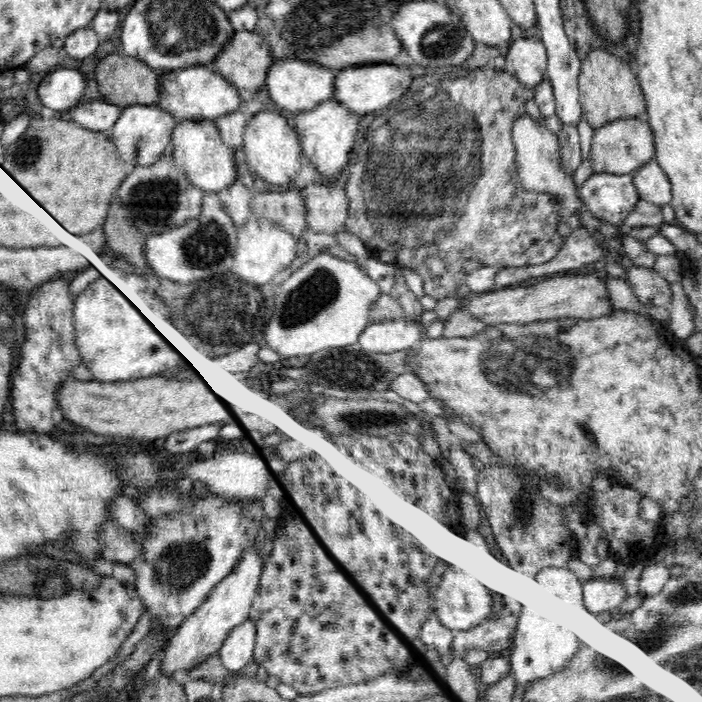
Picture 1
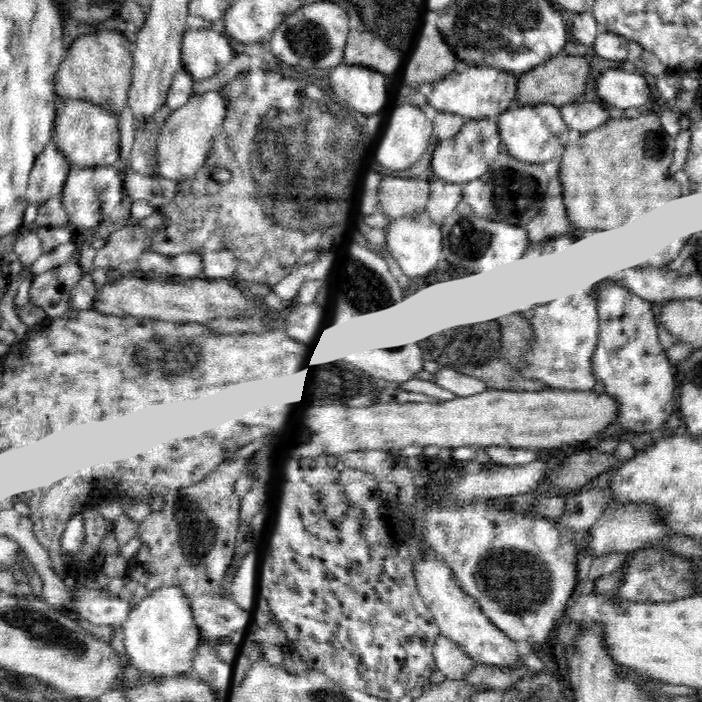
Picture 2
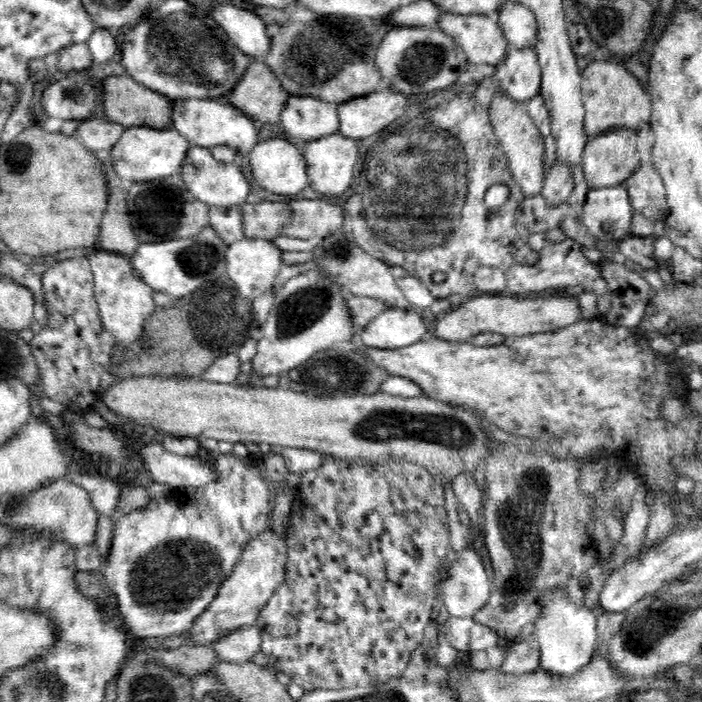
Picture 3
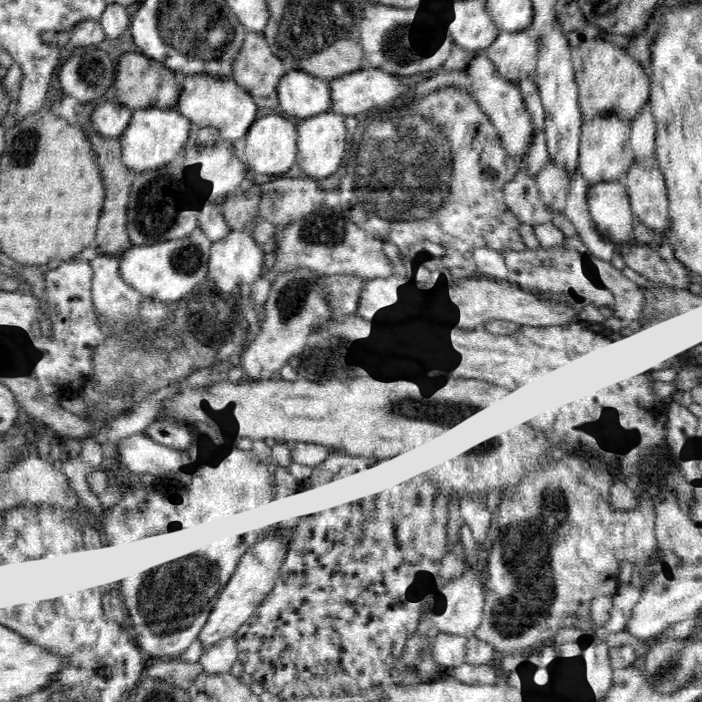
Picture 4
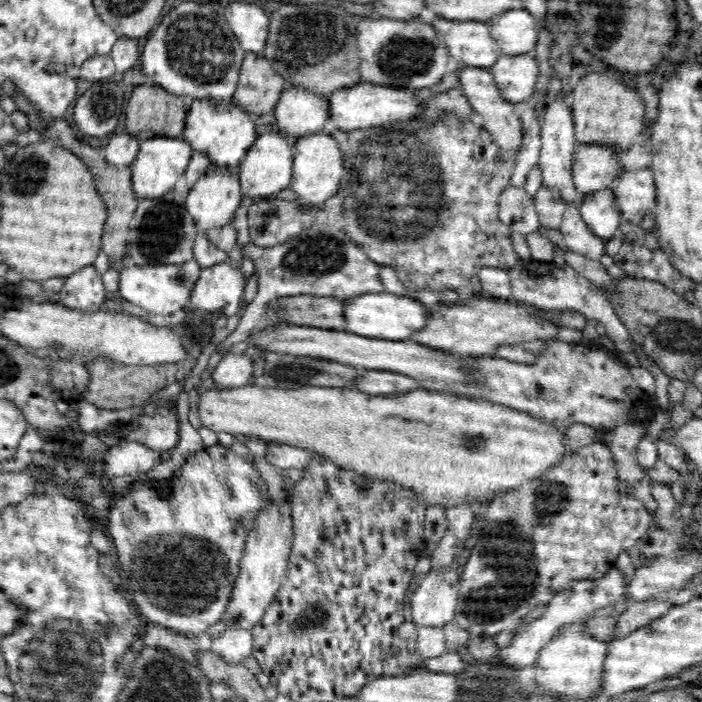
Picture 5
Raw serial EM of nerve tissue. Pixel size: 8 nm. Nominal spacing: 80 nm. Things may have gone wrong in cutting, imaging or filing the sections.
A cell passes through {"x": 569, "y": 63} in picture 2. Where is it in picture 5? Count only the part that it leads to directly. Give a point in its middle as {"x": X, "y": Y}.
{"x": 148, "y": 111}

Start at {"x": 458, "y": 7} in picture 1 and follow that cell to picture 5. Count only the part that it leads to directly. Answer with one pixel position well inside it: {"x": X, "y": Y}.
{"x": 469, "y": 41}

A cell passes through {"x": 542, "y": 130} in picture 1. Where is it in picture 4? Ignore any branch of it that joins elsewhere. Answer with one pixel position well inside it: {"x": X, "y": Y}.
{"x": 503, "y": 103}

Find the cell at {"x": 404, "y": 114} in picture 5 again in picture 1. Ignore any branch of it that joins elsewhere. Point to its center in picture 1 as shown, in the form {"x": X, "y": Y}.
{"x": 368, "y": 88}

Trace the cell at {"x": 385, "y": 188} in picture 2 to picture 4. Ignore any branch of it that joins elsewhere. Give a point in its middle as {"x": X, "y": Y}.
{"x": 241, "y": 205}

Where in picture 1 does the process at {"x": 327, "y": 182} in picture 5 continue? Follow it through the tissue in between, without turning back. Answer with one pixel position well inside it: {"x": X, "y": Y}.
{"x": 327, "y": 134}

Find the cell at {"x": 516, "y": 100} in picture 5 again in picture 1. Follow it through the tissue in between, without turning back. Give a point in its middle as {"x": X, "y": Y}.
{"x": 529, "y": 60}

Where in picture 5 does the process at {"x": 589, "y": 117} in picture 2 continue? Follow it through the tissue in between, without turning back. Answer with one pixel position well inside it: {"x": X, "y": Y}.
{"x": 123, "y": 150}

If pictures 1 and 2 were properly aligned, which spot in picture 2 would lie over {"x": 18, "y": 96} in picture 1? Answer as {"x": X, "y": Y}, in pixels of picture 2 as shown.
{"x": 674, "y": 94}

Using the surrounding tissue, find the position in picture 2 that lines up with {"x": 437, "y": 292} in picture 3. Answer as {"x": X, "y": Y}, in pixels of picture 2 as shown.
{"x": 278, "y": 281}

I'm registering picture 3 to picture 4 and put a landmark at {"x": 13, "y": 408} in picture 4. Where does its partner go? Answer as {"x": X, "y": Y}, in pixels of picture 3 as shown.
{"x": 30, "y": 420}

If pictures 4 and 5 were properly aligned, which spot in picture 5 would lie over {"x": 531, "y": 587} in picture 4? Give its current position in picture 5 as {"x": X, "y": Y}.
{"x": 514, "y": 572}

